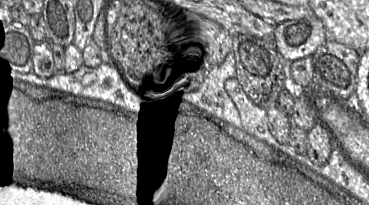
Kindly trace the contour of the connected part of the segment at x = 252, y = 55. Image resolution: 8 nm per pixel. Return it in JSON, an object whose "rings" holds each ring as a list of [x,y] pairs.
{"rings":[[[250,34],[232,35],[236,64],[236,79],[247,96],[258,106],[268,109],[277,105],[280,92],[289,84],[290,64],[293,61],[285,61],[278,53],[272,39],[264,39]]]}

